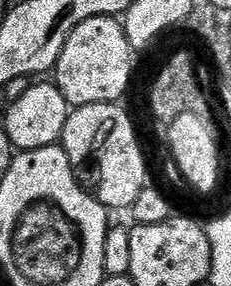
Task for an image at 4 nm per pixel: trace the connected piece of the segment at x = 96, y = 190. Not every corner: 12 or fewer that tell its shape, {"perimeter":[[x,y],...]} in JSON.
{"perimeter":[[119,103],[74,108],[61,145],[83,190],[126,212],[149,185]]}

